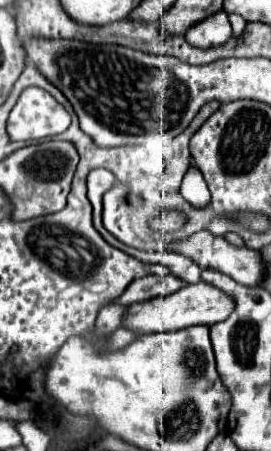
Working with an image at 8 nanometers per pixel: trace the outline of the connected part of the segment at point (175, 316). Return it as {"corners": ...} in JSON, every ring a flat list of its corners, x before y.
{"corners":[[196,282,196,284,186,284,182,290,170,294,170,296,158,296,154,300,138,302,128,308,124,326,132,328,134,332,172,332,180,328,188,328,194,324,206,324,212,326,216,322,226,320,234,310,234,300,226,292,220,292,220,288,206,284,206,282]]}

